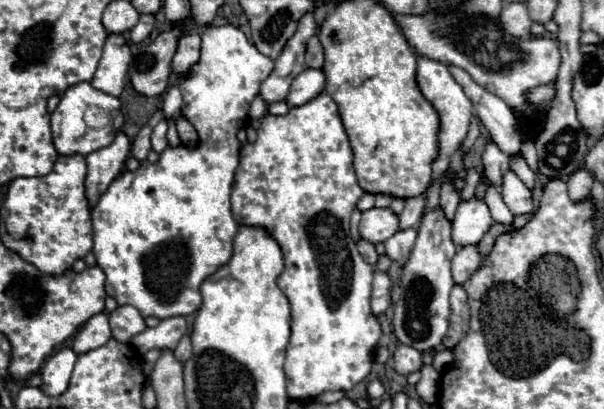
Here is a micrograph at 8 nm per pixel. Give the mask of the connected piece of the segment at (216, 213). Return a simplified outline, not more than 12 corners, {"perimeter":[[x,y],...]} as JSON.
{"perimeter":[[204,28],[178,84],[198,146],[92,208],[106,294],[188,316],[230,260],[236,132],[274,62]]}

